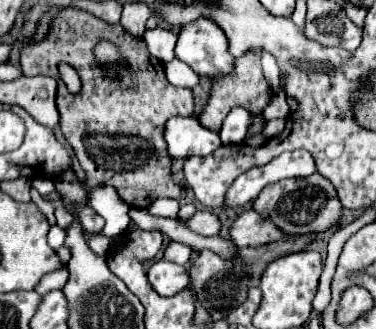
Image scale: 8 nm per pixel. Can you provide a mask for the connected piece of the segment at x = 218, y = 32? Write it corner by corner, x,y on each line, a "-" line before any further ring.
207,16
181,28
175,56
189,64
199,76
207,78
229,74
235,68
235,60
227,52
223,30
213,20
207,20

